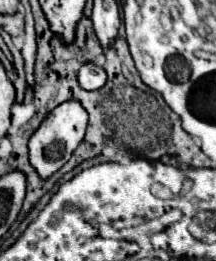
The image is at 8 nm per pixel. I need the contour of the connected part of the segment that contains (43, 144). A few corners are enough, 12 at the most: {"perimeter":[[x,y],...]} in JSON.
{"perimeter":[[74,100],[54,108],[28,142],[42,180],[78,148],[88,112]]}

